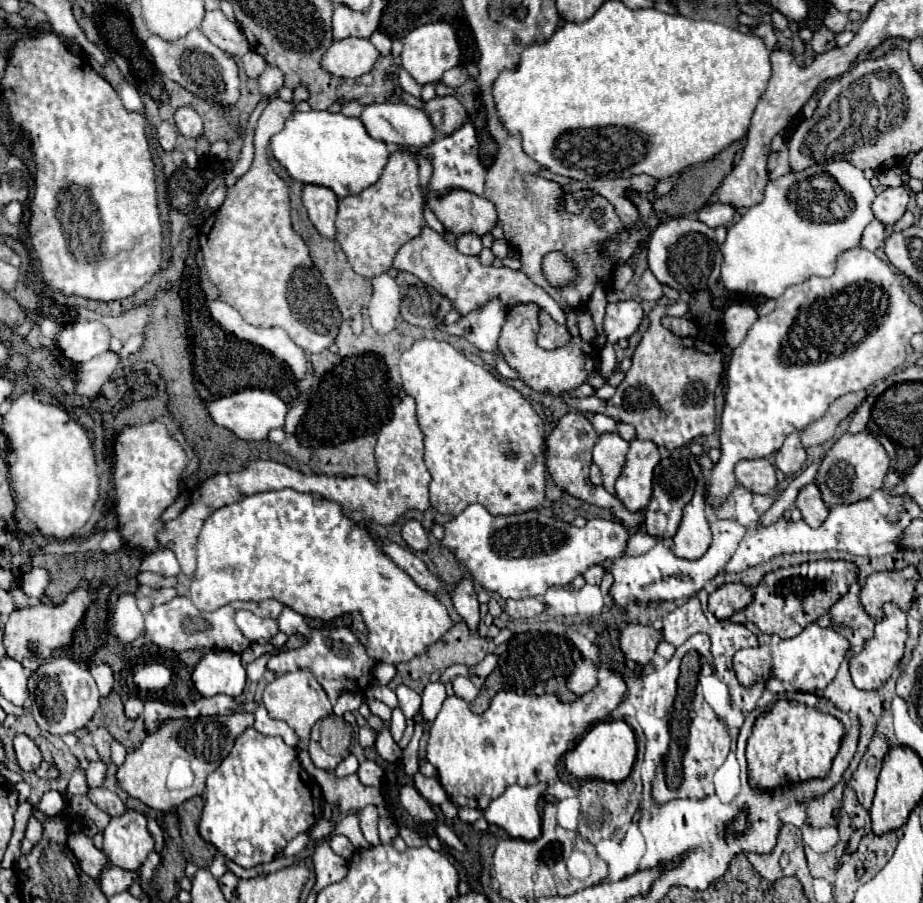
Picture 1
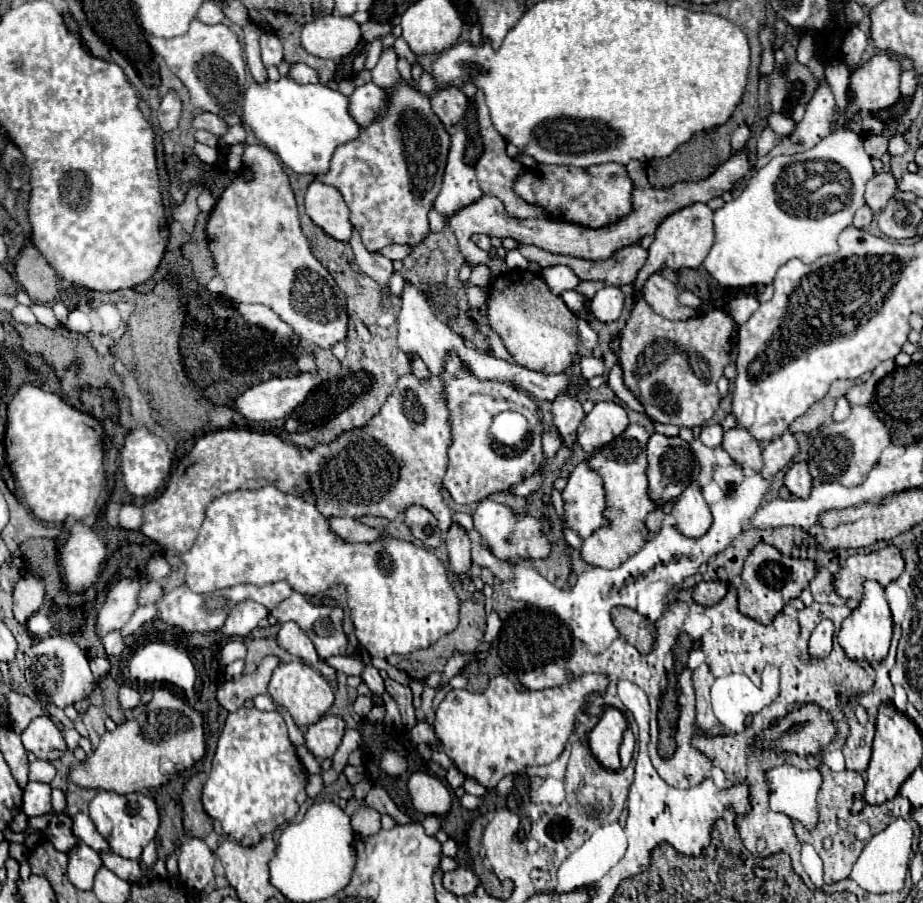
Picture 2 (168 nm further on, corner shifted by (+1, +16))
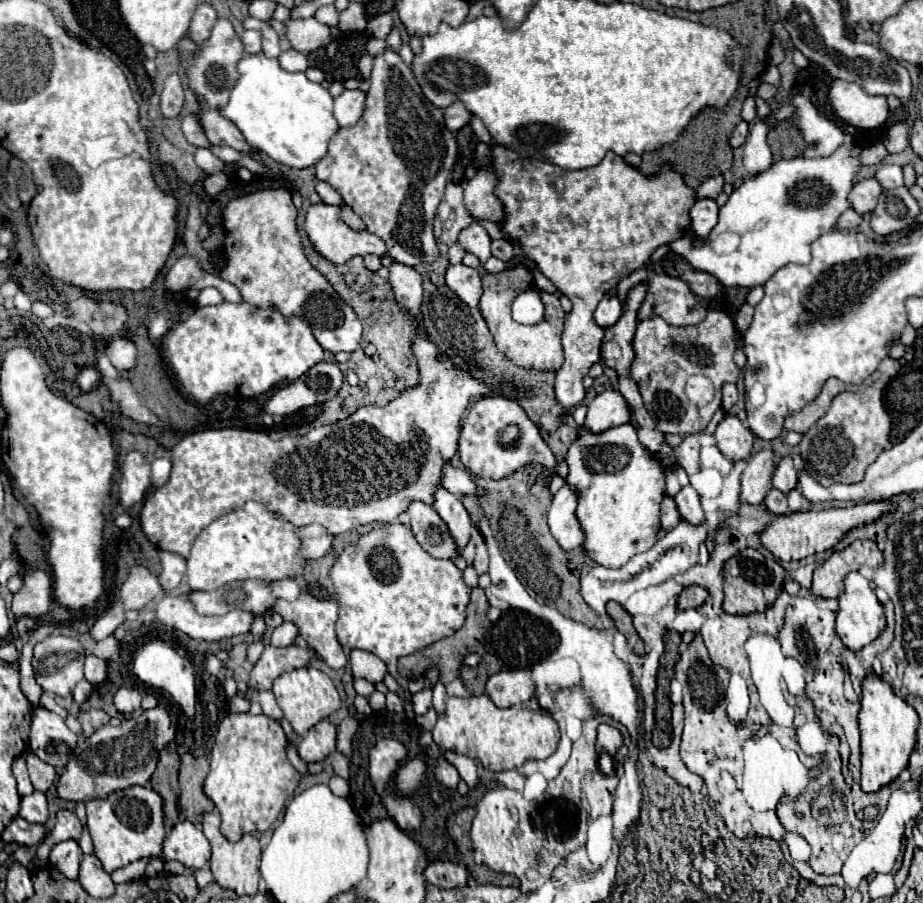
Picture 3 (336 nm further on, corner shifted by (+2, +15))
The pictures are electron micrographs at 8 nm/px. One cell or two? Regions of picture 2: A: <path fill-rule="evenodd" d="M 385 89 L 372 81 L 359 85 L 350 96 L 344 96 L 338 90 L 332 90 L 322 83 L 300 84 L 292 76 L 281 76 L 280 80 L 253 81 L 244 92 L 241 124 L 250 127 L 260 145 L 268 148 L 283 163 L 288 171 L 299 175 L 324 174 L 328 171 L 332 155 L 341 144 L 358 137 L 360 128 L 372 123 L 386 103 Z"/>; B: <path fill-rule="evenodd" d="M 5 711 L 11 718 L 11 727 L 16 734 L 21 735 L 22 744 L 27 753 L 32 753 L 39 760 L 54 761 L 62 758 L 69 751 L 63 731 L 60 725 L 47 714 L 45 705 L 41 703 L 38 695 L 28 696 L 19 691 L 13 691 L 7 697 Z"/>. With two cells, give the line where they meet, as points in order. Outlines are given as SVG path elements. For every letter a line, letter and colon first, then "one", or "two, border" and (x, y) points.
A: two, border (347, 96), (347, 111), (361, 126)
B: two, border (47, 714), (38, 715), (21, 734)

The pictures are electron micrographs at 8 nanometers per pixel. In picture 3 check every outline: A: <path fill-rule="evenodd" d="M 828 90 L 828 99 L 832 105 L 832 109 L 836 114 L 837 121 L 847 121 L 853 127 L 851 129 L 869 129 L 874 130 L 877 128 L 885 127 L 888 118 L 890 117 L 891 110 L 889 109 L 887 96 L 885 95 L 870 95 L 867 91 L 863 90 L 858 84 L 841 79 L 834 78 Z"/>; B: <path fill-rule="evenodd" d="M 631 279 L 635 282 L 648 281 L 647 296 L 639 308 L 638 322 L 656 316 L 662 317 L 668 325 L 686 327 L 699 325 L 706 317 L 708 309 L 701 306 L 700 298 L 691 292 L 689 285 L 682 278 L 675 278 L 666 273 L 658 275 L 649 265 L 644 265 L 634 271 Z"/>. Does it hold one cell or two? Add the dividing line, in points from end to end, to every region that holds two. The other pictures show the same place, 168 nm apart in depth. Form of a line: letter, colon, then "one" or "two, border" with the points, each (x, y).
A: one
B: one

